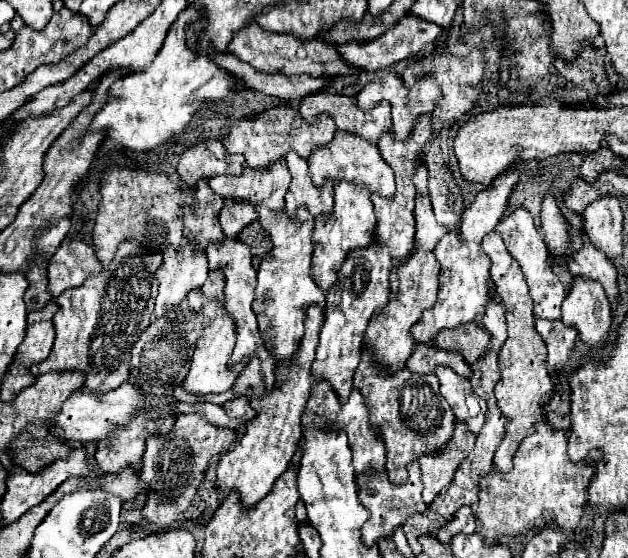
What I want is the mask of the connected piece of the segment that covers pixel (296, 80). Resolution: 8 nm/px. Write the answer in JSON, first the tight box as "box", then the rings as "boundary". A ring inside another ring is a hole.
{"box":[214,53,326,99],"boundary":[[[230,53],[214,55],[214,59],[222,69],[240,75],[246,87],[266,95],[282,97],[282,99],[300,99],[314,91],[320,91],[326,85],[326,79],[314,79],[310,75],[282,75],[282,71],[280,73],[256,71],[254,67],[250,67],[248,63],[242,63],[238,57]]]}

